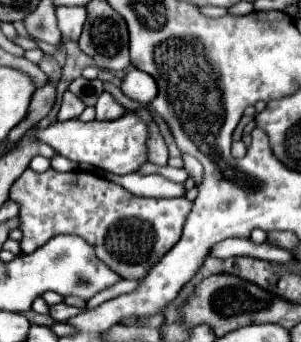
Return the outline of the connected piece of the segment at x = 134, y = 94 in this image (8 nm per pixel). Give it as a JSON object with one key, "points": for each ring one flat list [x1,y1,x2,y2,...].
{"points":[[130,69,124,75,120,89,128,99,134,99,140,103,150,103,156,95,156,81,152,79,152,75,146,75,140,69]]}

